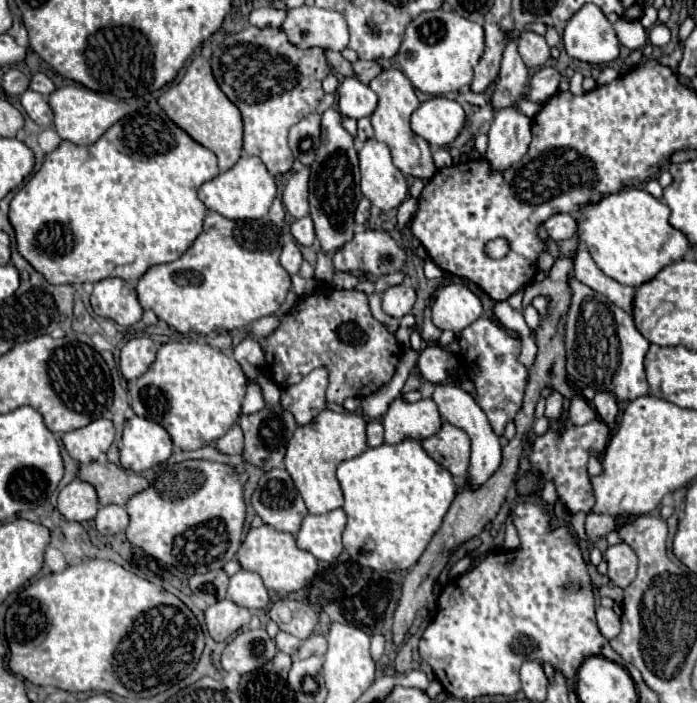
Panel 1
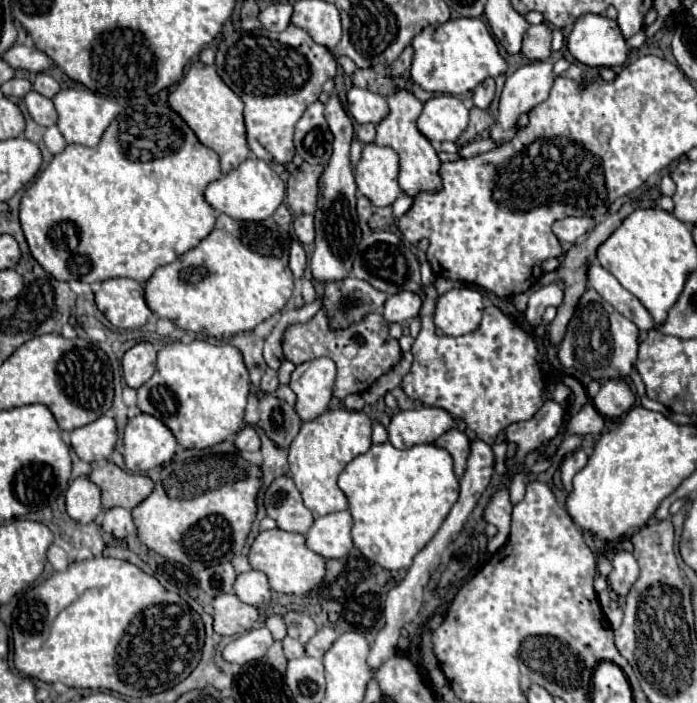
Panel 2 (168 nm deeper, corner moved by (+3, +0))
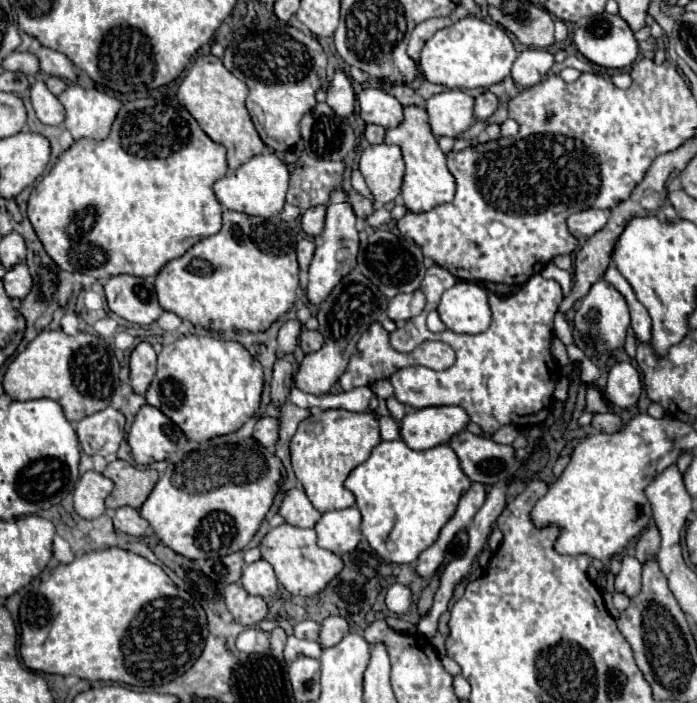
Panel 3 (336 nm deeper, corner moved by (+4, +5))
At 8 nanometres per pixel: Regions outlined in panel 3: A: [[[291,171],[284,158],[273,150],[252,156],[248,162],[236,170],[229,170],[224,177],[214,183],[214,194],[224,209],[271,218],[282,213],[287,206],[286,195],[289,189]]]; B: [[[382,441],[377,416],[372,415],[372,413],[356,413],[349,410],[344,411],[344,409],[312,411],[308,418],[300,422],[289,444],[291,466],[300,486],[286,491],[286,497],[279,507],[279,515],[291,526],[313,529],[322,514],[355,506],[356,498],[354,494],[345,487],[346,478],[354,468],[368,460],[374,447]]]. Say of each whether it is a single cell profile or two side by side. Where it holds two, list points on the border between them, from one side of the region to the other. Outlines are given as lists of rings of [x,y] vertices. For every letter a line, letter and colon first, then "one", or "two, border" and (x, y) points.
A: one
B: two, border (299, 486), (309, 500), (321, 514)

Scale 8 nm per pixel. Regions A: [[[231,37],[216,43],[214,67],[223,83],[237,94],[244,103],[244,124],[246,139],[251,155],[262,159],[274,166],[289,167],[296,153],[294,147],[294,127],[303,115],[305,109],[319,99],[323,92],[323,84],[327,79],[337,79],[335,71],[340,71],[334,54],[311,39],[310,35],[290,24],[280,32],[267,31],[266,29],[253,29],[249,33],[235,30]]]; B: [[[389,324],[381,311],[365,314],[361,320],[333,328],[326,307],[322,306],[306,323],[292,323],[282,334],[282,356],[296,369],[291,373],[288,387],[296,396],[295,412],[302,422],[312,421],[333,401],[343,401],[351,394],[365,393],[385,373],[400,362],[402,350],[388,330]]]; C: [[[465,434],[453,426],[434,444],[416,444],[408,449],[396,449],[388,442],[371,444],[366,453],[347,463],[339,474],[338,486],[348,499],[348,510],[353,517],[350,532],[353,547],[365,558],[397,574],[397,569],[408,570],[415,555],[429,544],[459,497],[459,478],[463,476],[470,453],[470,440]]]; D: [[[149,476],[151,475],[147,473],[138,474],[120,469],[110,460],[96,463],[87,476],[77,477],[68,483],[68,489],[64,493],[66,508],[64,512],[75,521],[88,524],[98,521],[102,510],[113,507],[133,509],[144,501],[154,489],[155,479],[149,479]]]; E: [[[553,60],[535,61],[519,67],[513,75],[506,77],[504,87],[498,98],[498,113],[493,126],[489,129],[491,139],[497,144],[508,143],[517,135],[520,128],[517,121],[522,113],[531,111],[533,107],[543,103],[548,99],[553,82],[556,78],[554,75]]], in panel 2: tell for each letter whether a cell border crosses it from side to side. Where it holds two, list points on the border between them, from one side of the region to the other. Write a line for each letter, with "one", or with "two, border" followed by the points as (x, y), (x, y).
A: one
B: two, border (296, 365), (312, 358), (327, 356), (335, 365), (335, 377), (331, 387), (333, 400)
C: two, border (434, 444), (441, 446), (450, 455), (452, 469), (458, 478)
D: two, border (85, 476), (99, 489), (102, 509)
E: one

